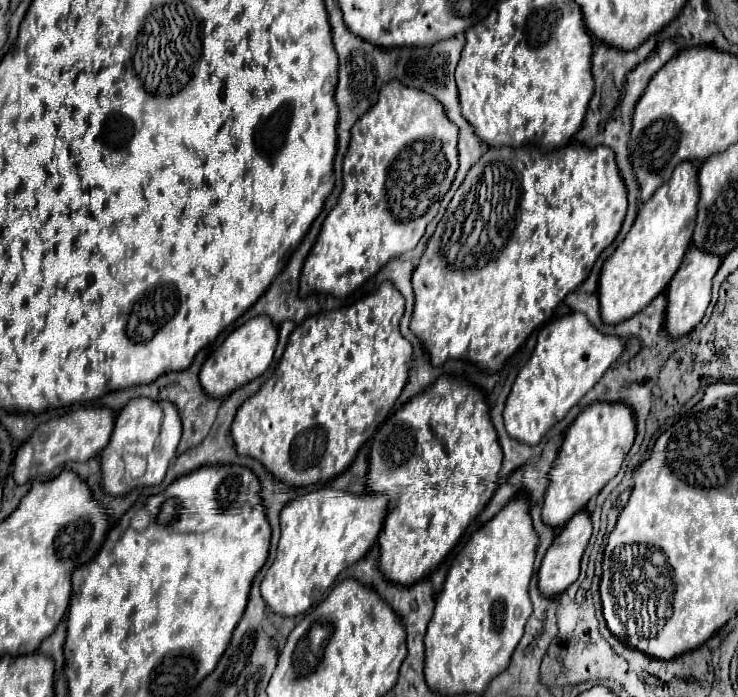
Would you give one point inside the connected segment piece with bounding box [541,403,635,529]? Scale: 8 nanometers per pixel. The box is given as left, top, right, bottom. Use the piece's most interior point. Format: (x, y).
(593, 450)

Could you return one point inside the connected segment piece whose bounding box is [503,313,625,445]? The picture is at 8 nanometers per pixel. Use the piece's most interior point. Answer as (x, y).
(571, 356)

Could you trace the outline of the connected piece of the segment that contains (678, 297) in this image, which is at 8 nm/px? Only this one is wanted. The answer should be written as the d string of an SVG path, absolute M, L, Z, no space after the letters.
M689 249L679 271L671 279L667 287L667 311L665 311L665 331L671 339L679 339L695 329L695 325L703 319L705 309L711 301L711 281L721 265L719 257L709 257L709 253L701 253L699 249Z

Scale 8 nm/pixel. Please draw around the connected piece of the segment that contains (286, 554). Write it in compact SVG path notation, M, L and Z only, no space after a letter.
M339 489L311 491L287 503L281 511L277 557L261 583L261 597L267 607L285 617L305 613L315 603L317 593L325 593L343 569L365 557L373 547L387 505L389 499L385 495L351 495Z

